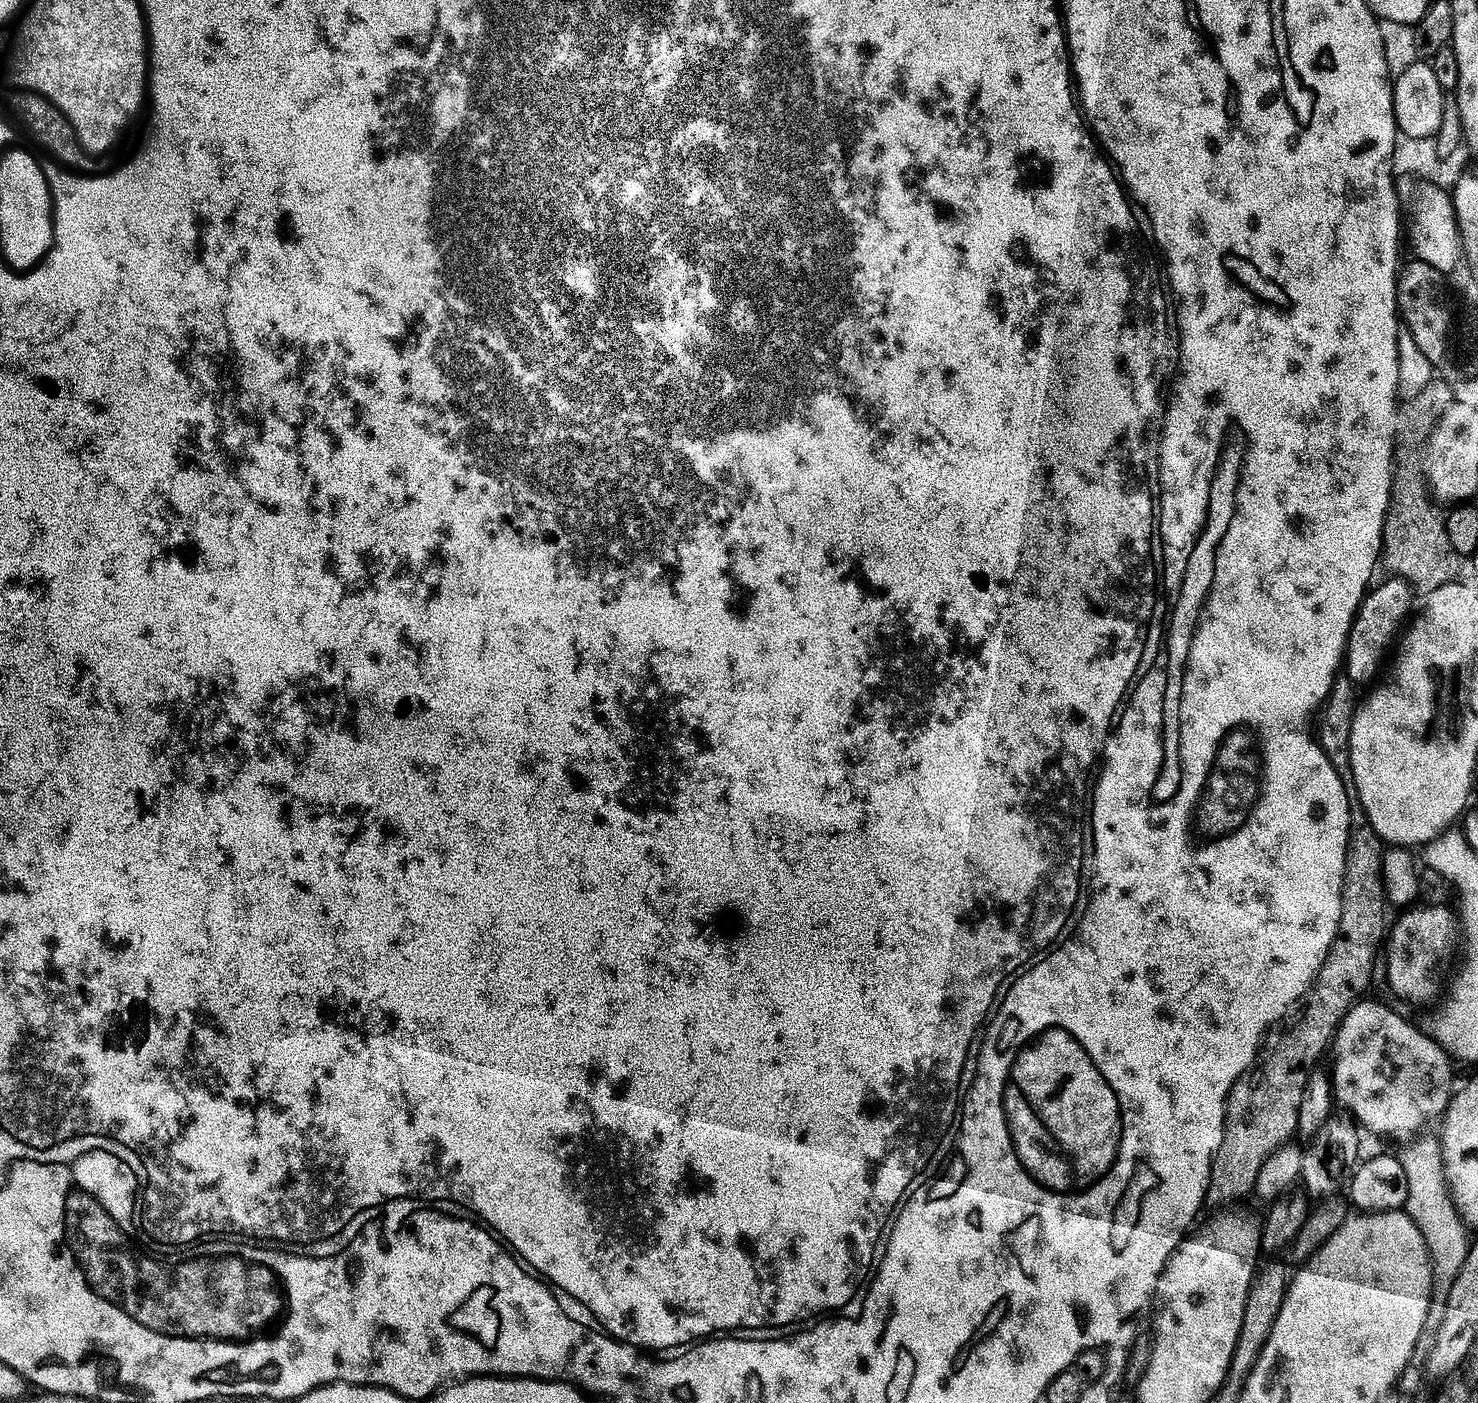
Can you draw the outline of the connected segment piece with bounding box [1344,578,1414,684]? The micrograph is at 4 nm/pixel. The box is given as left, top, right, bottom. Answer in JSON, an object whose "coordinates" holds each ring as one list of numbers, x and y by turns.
{"coordinates":[[1388,578,1388,581,1377,589,1376,587,1371,589,1366,595,1352,626,1345,657,1344,670,1346,676,1348,672,1348,676,1352,681,1364,684,1377,674,1382,658,1392,642,1394,644,1397,641,1401,630,1411,617,1412,594,1414,595,1413,589,1404,579]]}

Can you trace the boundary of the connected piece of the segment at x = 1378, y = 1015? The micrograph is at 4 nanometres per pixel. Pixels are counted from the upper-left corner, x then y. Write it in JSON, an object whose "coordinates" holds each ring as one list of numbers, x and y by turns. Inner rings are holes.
{"coordinates":[[1361,999,1345,1013,1330,1045,1335,1103,1352,1113,1361,1129,1408,1142,1427,1133,1435,1120,1444,1120,1454,1095,1454,1061,1427,1031,1419,1032,1394,1009,1368,999]]}

